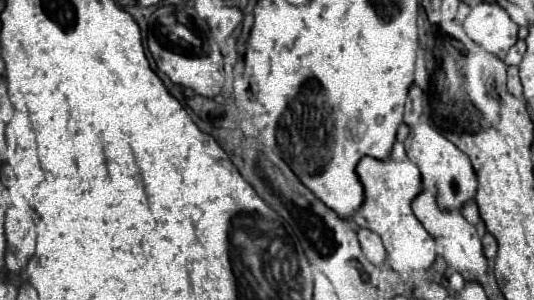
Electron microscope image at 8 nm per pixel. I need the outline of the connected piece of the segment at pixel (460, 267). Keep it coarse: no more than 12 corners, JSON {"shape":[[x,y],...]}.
{"shape":[[422,179],[412,213],[434,239],[442,256],[466,282],[487,273],[476,225],[442,213],[434,181]]}

